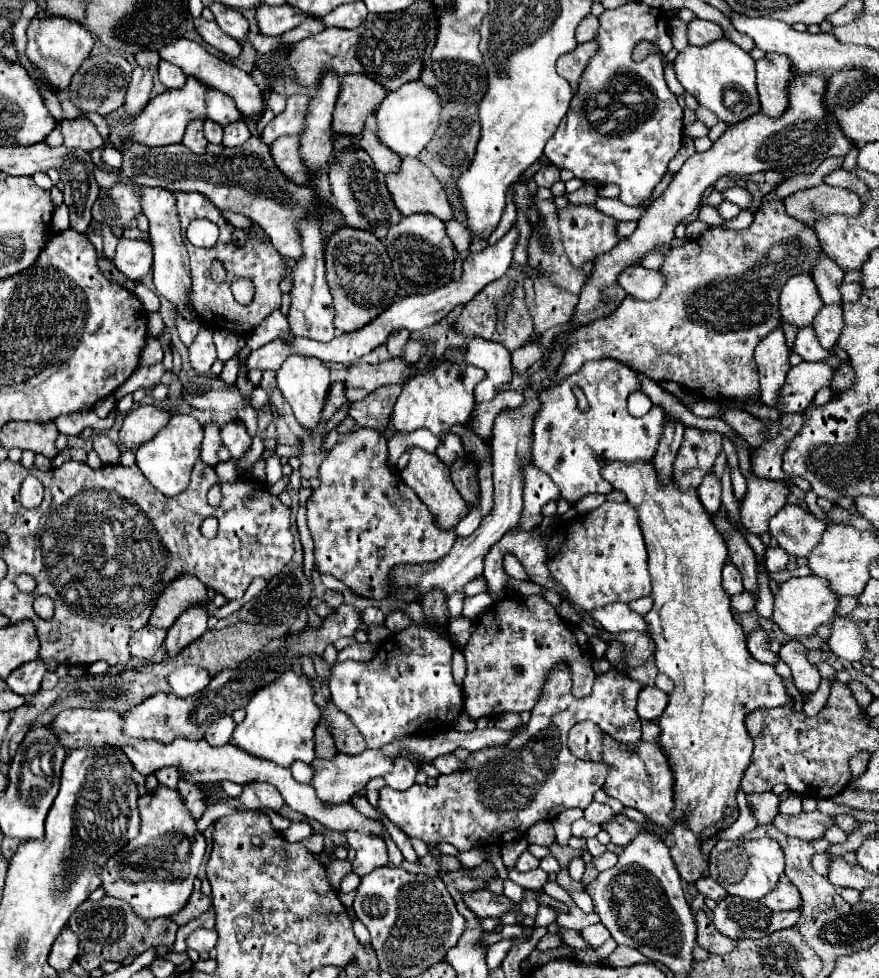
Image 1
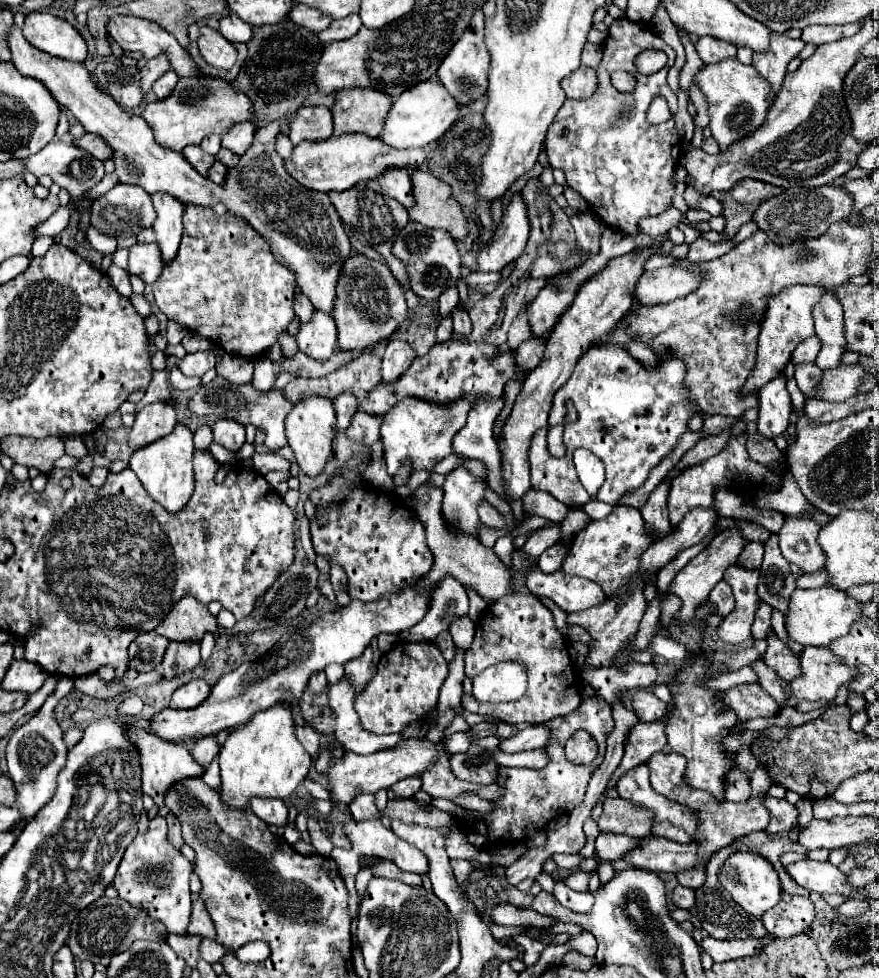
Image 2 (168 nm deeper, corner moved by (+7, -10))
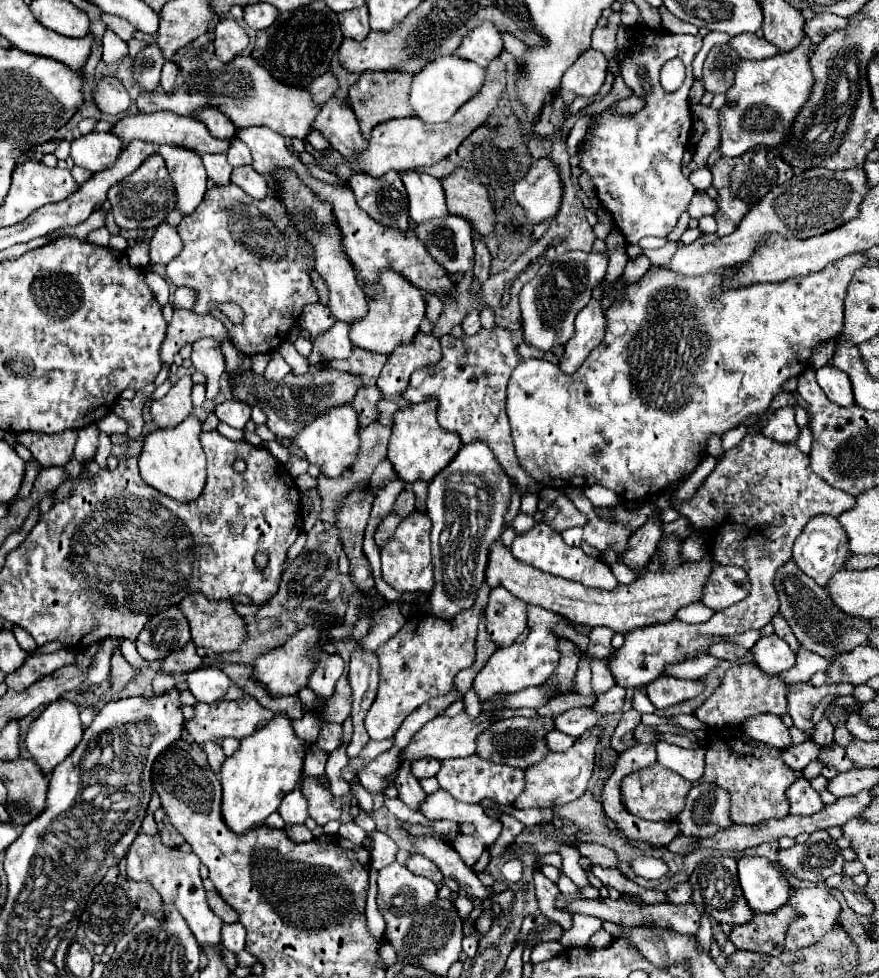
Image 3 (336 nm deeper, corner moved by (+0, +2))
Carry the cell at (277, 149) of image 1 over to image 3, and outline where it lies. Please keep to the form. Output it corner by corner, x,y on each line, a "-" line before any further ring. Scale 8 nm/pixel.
496,58
488,68
486,68
486,78
484,84
480,88
480,92
476,96
472,96
454,116
452,122
444,122
444,126
424,126
424,122
420,122
418,118
400,118
400,120
386,120
380,122
378,126
374,126
372,136
368,140
368,146
360,152
356,152
356,156
352,160
348,160
346,156
342,156
338,150
334,148
326,148
322,150
324,156
322,158
314,158
314,162
324,168
324,170
334,170
340,164
350,164
352,172
358,174
368,174
368,176
382,176
388,170
394,172
402,172
402,170
414,170
420,166
432,166
436,162
440,162
442,158
446,158
452,150
456,150
460,146
460,142
476,128
480,126
486,116
496,108
500,94
506,88
506,68
504,62
500,58

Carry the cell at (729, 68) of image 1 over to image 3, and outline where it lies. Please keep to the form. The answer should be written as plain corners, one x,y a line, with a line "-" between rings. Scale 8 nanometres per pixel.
810,38
802,40
802,46
766,60
740,60
736,66
734,84
726,94
726,104
720,110
720,152
722,156
740,156
754,146
778,146
786,138
792,118
800,112
808,100
812,88
812,72
808,66

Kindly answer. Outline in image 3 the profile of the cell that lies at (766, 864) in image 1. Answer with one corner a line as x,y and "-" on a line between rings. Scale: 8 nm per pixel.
742,856
738,860
738,878
744,896
754,912
774,912
790,898
788,880
764,856

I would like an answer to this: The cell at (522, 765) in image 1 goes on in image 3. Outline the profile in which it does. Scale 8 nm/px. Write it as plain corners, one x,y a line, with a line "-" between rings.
590,728
564,754
554,754
544,758
542,762
536,762
536,766
528,766
528,770
524,770
524,792
514,800
514,808
554,808
578,800
586,792
588,782
592,778
596,766
596,748
602,740
602,734
602,728

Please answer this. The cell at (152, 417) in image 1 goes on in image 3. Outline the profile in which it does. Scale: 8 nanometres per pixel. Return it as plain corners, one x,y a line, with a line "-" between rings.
182,376
164,398
152,402
152,422
158,428
174,428
192,412
190,388
190,376

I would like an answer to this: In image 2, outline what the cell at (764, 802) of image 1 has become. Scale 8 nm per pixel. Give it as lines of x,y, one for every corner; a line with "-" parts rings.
767,798
765,800
765,806
769,806
769,812
771,812
771,822
769,826
765,828
769,834
781,834
781,832
787,832
789,828
793,828
797,824
797,818
799,818
799,812
793,804
789,804
785,798

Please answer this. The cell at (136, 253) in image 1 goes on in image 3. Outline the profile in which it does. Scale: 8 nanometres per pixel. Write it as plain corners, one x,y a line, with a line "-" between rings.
160,224
150,240
150,264
168,264
182,250
176,226

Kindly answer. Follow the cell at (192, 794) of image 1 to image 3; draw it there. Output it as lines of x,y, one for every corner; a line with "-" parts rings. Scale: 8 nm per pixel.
168,818
164,820
164,830
160,832
160,836
162,836
162,842
166,846
180,846
184,842
184,836
180,836
180,832
176,828
172,828

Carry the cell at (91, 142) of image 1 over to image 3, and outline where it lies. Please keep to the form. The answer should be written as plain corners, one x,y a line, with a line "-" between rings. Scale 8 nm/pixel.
154,112
154,114
130,114
130,116
124,116
122,120
118,120
112,128
112,134
118,136
122,140
122,144
130,144
132,140
144,140
144,142
154,142
158,146
162,144
172,144
172,146
178,146
178,148
192,148
194,152
198,154
206,154
206,152
226,152
228,150
228,142
224,140
216,140
208,134
208,128
194,120
194,118
180,118
178,114
172,114
172,112

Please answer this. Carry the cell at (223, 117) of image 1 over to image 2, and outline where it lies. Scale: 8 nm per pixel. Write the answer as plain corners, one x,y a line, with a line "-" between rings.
243,122
243,124
235,124
229,134
223,136
223,148
229,148
231,152
235,152
237,156
245,154
247,148
253,144
255,138
255,126
251,122

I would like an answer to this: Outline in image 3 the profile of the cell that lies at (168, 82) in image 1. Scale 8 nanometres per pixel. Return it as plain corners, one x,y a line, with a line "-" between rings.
168,60
168,62
164,64
164,68
162,68
162,80
160,80
160,86
164,88
164,92
172,92
172,90
174,90
176,74
178,74
178,66

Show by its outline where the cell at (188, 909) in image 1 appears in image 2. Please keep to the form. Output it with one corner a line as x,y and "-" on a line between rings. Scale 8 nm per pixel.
201,898
193,900
193,912
191,912
191,924
189,924
189,934
195,934
199,938
215,938
215,926
213,920
203,904

